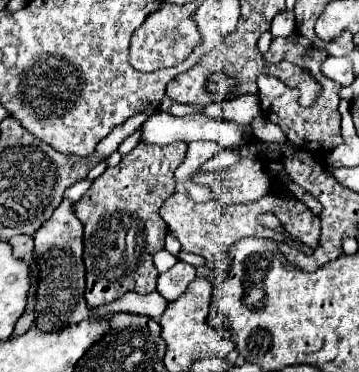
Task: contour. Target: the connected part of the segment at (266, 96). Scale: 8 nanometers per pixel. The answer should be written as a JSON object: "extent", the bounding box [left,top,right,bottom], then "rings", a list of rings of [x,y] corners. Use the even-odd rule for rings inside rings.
{"extent":[257,31,341,154],"rings":[[[297,31],[287,38],[274,37],[271,44],[299,44],[299,56],[293,56],[293,58],[303,58],[303,66],[307,70],[311,70],[311,74],[315,74],[315,78],[321,80],[323,92],[321,92],[321,98],[317,98],[317,102],[311,108],[301,108],[297,104],[297,94],[293,94],[293,90],[289,86],[281,84],[281,80],[277,80],[277,78],[259,78],[257,84],[259,84],[259,98],[261,98],[261,114],[267,120],[271,120],[273,124],[277,124],[283,130],[283,134],[287,136],[287,140],[291,144],[295,144],[297,148],[307,148],[311,152],[317,152],[317,148],[321,148],[325,154],[331,152],[341,142],[341,114],[337,112],[337,104],[341,100],[339,98],[341,86],[337,82],[329,80],[321,72],[321,66],[323,66],[325,58],[329,54],[327,52],[323,54],[319,48],[313,46],[311,40],[308,40]]]}

